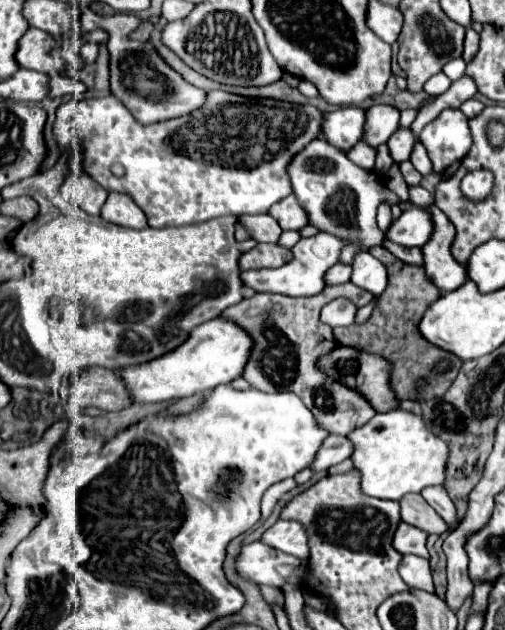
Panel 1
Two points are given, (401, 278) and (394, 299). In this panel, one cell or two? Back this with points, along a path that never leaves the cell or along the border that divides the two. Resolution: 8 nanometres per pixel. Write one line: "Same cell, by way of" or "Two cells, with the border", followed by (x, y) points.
Same cell, by way of (401, 289)

